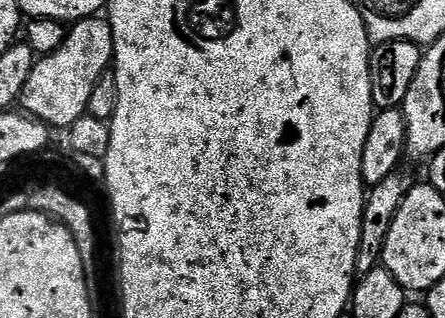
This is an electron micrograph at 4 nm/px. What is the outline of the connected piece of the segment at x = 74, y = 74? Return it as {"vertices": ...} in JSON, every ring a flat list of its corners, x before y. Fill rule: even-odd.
{"vertices":[[105,17,82,18,69,27,66,42,51,54,43,54,24,84,20,106,29,117,51,128,69,128,90,109,92,92,114,61,114,33]]}

